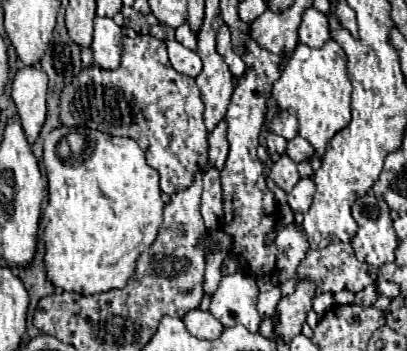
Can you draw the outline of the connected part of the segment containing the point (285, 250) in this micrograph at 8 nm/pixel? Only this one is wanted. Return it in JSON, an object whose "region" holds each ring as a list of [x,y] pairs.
{"region":[[[296,222],[282,226],[276,236],[276,246],[280,250],[280,256],[276,262],[280,282],[296,278],[298,276],[296,268],[308,252],[308,238],[306,238],[302,226]]]}

